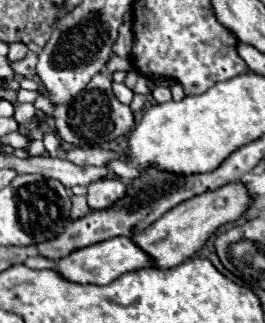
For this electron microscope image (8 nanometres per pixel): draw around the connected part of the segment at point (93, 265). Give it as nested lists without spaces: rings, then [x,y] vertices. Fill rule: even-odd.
[[[117,236],[117,238],[113,238],[113,240],[103,240],[103,242],[97,242],[97,244],[93,244],[93,246],[73,250],[69,256],[57,260],[55,272],[57,272],[59,276],[63,276],[65,280],[69,280],[69,282],[105,286],[105,284],[113,282],[115,278],[119,278],[121,274],[131,272],[131,270],[145,268],[145,266],[149,266],[149,264],[151,264],[149,256],[145,256],[145,252],[141,252],[141,248],[137,248],[131,238]]]

